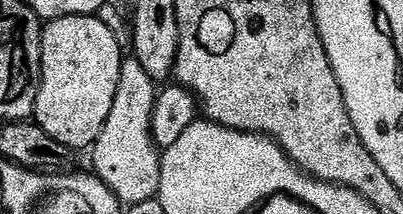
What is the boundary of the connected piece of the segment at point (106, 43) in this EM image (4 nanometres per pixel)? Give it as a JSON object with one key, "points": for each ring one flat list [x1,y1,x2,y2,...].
{"points":[[65,16,49,21,42,30,42,81,33,119,56,142,71,150,89,149,96,142,100,130,104,130,104,122,108,122,108,110,112,110,112,98,116,98,116,86,120,82,124,53,113,30,98,19,102,18]]}

